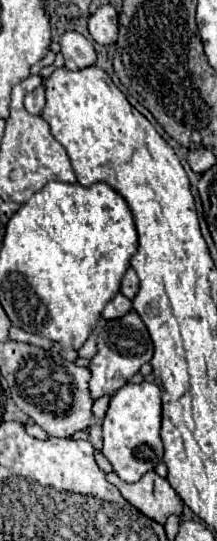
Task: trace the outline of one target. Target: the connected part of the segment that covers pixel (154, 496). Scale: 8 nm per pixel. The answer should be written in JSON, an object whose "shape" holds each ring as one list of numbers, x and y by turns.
{"shape":[[109,472,107,480,119,488,129,504,133,504,141,514,155,520,157,524,165,524,171,514,181,516,183,512,183,500,157,472,147,472,137,484,123,482,115,472]]}

